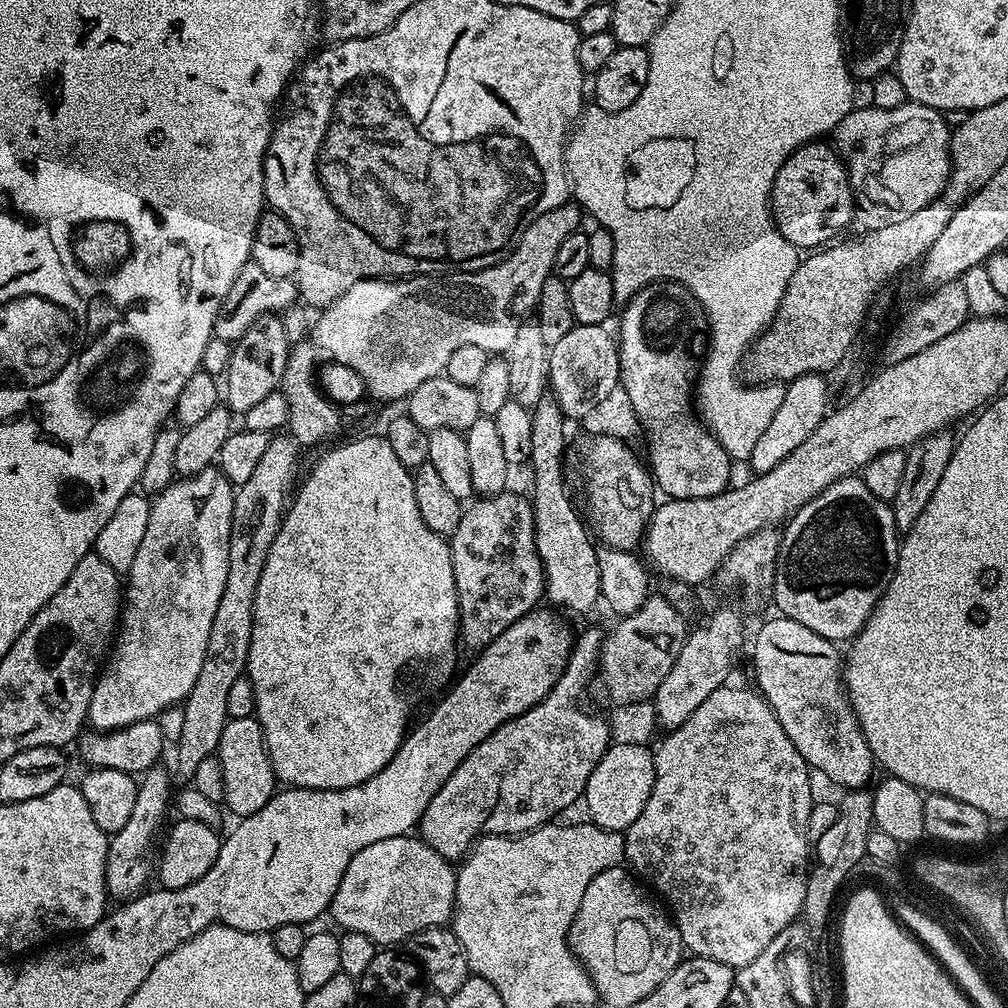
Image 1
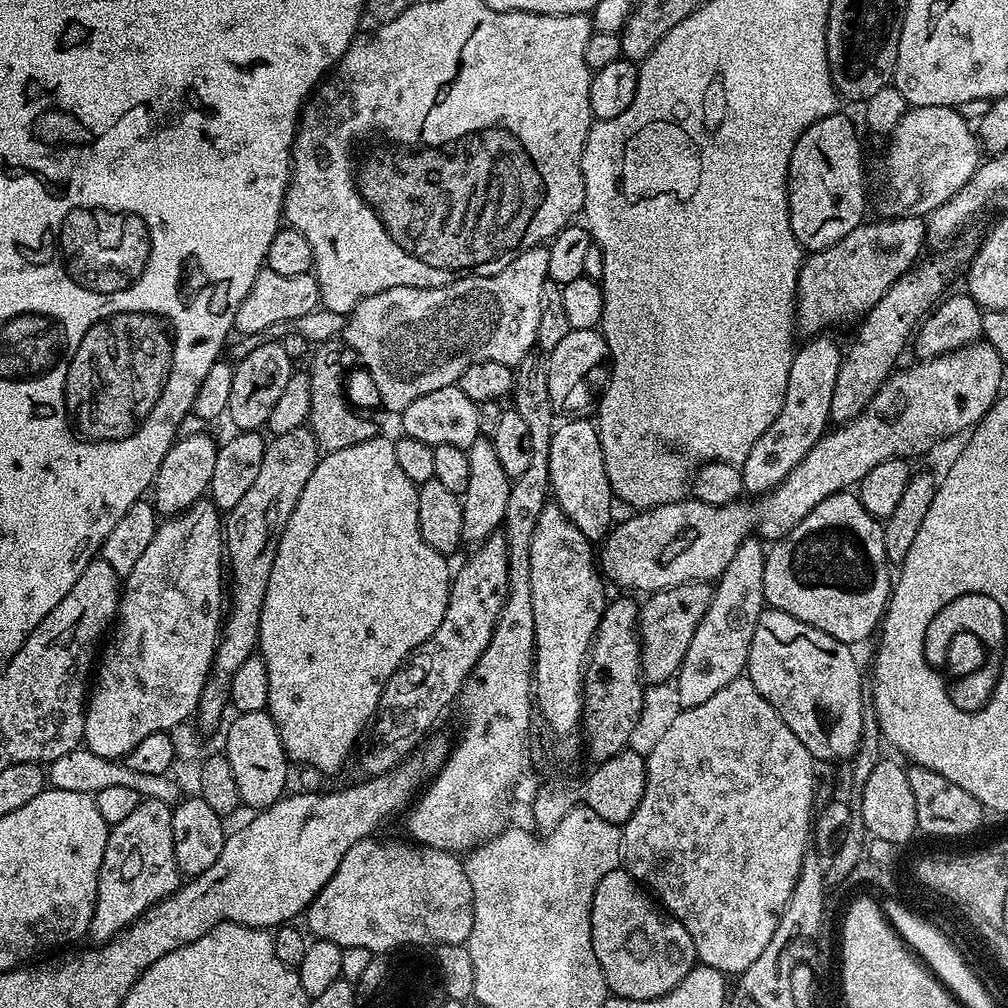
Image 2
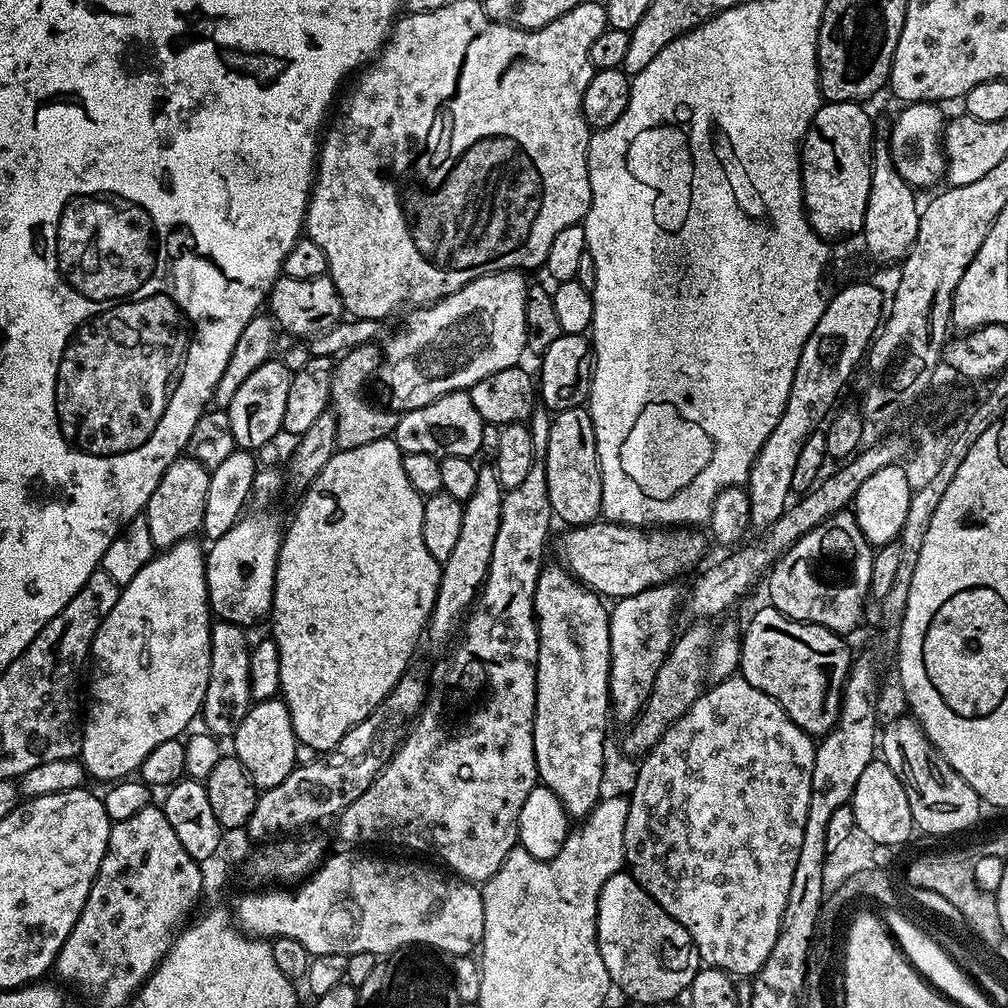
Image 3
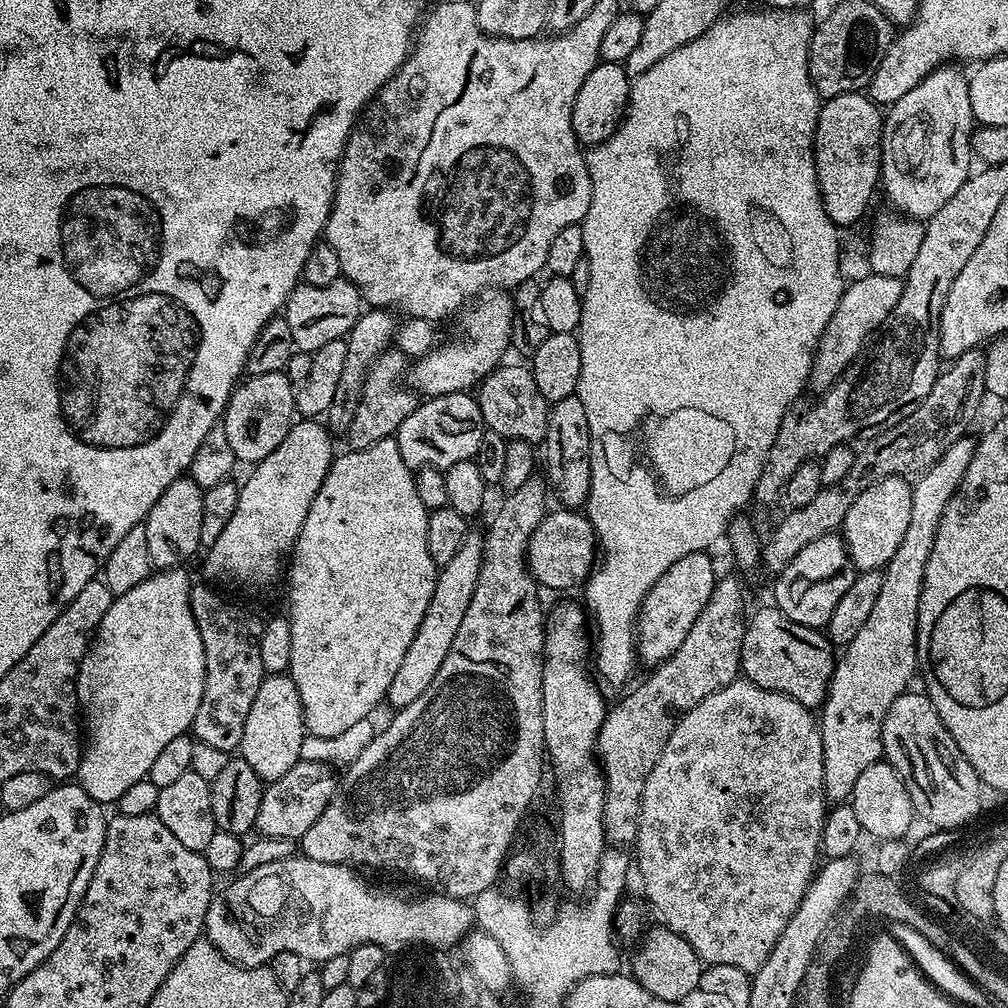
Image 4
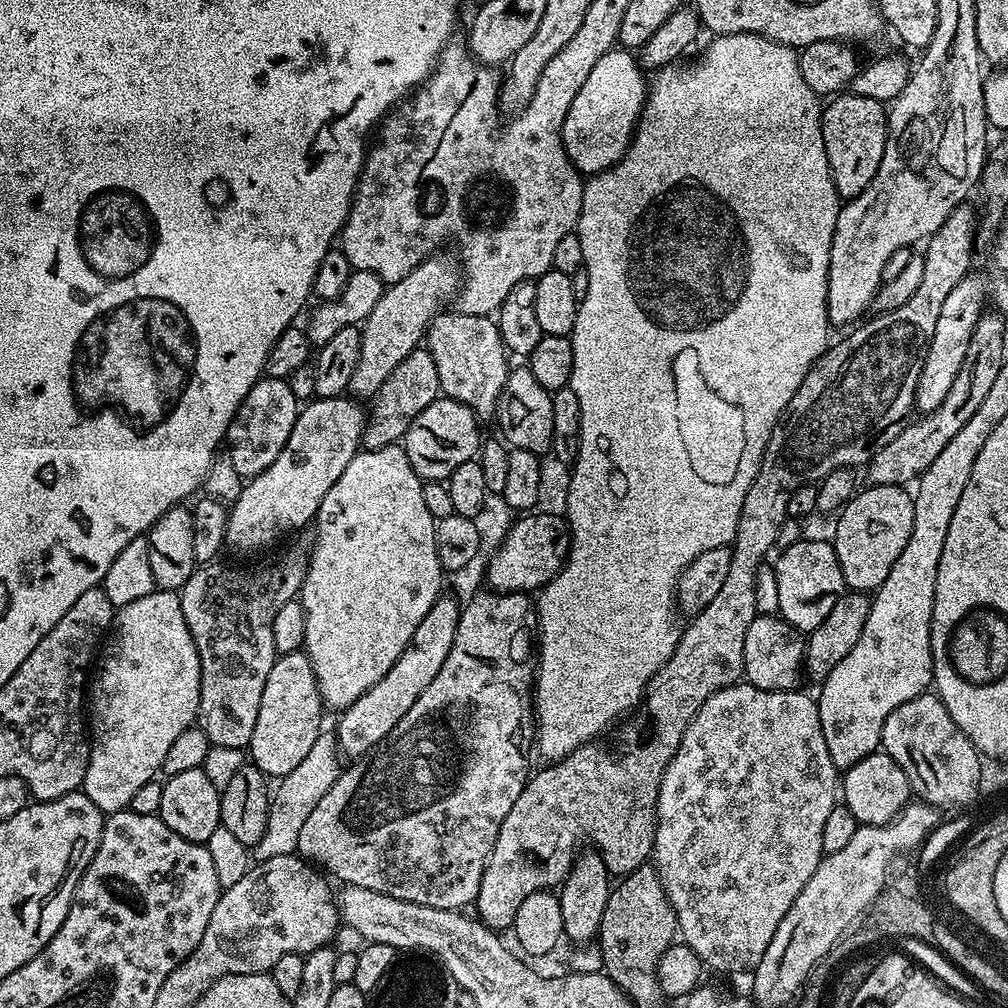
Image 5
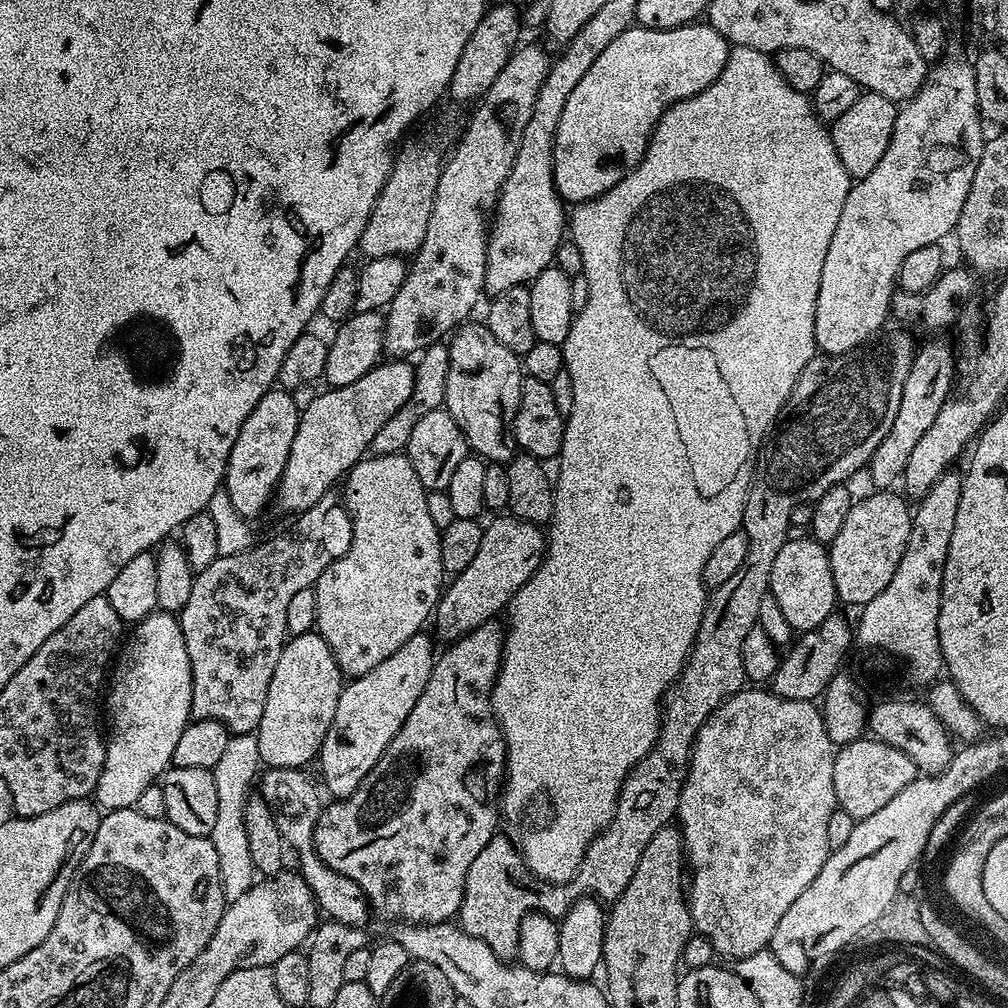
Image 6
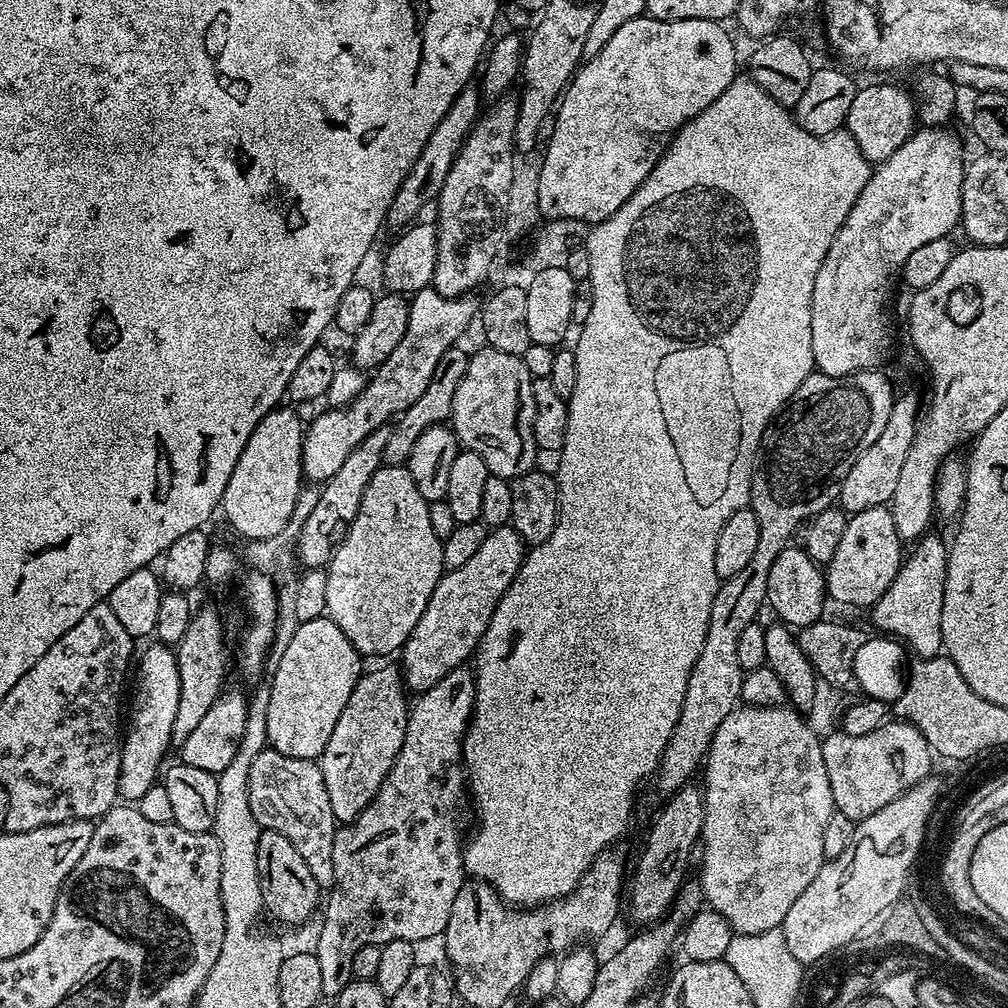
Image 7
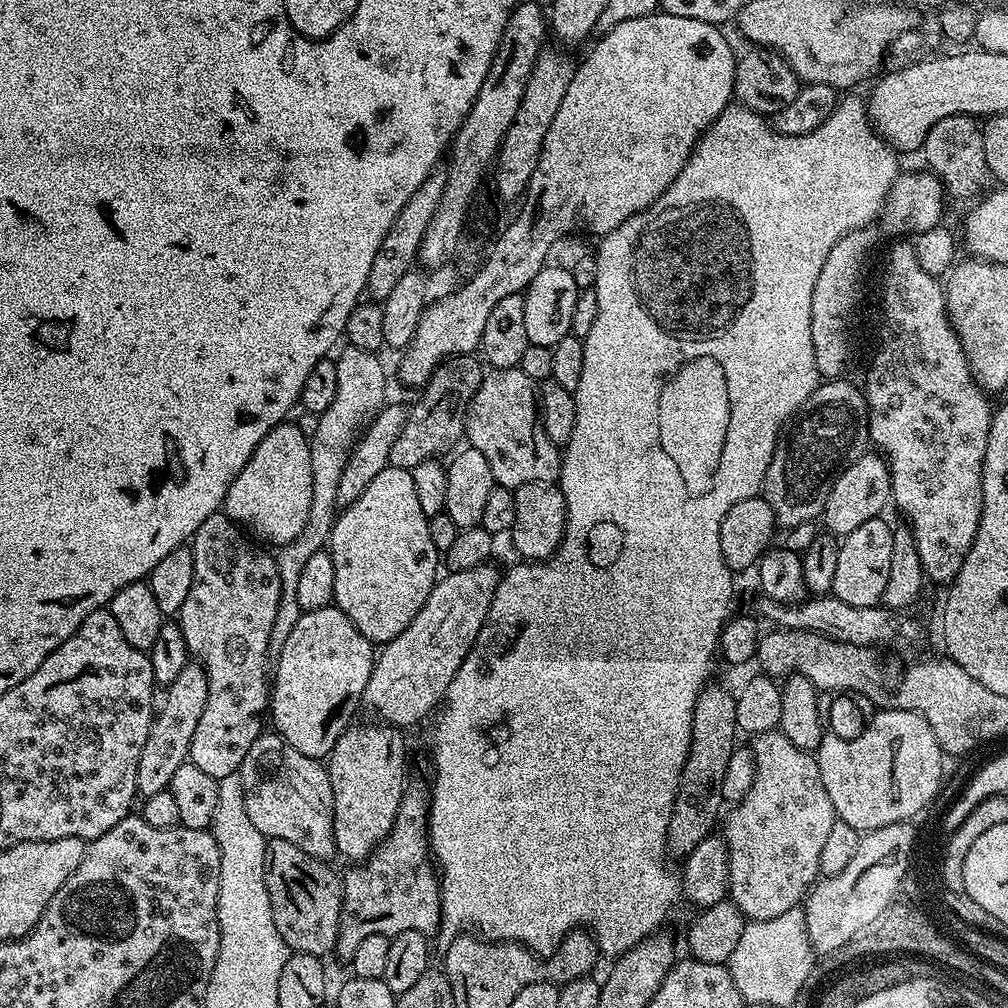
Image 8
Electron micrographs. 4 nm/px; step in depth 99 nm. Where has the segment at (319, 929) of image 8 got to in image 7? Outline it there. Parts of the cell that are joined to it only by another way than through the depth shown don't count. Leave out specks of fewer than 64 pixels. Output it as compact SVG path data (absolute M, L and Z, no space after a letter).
M267 830L261 831L256 845L260 900L267 915L277 916L284 924L304 924L315 912L317 915L322 889L318 882L314 882L314 874L310 874L306 862L302 862L298 850L294 850L294 846L290 846L290 841L282 838L282 834Z

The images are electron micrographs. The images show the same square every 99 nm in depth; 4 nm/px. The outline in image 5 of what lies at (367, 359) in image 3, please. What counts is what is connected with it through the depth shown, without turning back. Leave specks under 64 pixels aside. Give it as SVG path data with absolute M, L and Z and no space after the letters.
M427 347L416 348L394 369L394 374L382 382L374 399L370 404L370 415L364 425L363 447L367 450L382 450L391 444L400 444L404 439L406 430L430 402L434 402L441 395L438 382L438 366L429 354Z

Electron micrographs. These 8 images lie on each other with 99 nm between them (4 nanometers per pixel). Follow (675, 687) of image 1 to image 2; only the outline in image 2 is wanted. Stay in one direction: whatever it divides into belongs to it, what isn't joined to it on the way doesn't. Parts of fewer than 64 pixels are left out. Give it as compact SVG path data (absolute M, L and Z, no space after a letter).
M759 539L741 540L738 551L730 558L730 566L719 573L710 606L702 622L698 622L698 630L694 630L694 638L690 638L690 650L686 650L686 658L682 658L680 670L674 677L682 709L702 706L702 702L718 694L722 686L730 686L730 682L745 675L754 626L758 626L758 618L766 611L765 555L765 545Z

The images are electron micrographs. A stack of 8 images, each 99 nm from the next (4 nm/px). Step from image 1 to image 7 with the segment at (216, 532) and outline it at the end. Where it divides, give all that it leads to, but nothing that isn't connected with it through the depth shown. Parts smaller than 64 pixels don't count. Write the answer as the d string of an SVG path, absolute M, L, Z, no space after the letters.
M152 642L141 656L139 653L138 663L134 668L134 680L135 676L136 689L132 692L132 729L123 733L120 745L118 796L124 802L140 800L142 794L146 794L146 790L150 790L150 786L157 783L162 772L160 763L163 762L168 748L170 749L174 717L178 714L180 697L175 651L167 644Z

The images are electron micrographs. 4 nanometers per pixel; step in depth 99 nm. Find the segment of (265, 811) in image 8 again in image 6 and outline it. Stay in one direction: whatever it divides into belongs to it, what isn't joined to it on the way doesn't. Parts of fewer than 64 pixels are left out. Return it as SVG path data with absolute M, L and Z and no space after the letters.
M268 768L259 777L258 794L266 802L266 806L270 806L270 810L274 814L274 822L278 822L278 830L282 834L285 845L291 851L292 848L296 851L296 856L300 859L300 865L298 865L300 877L310 886L316 899L317 909L323 915L325 912L328 915L325 917L329 921L338 924L345 924L351 928L367 925L368 916L370 917L370 905L364 896L362 886L358 886L358 882L338 874L338 870L326 866L326 862L322 862L322 858L316 853L312 835L322 811L321 789L318 787L317 781L315 779L312 781L306 773L307 771L298 768Z

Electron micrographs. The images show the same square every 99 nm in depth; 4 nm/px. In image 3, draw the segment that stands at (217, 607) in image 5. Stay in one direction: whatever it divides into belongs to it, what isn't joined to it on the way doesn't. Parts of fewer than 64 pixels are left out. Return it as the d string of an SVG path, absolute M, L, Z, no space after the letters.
M216 620L210 634L210 678L206 682L204 705L200 707L200 716L204 720L203 727L217 738L230 738L242 726L242 718L246 718L248 709L253 703L250 694L250 639L243 627L225 620Z

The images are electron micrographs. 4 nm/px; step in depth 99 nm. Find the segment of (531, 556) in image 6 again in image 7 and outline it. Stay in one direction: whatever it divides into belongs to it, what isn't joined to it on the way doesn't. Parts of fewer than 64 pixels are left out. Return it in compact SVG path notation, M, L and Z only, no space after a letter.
M511 526L491 529L482 542L482 547L474 558L466 566L458 566L445 571L442 579L436 587L436 595L430 598L428 610L422 614L420 627L412 631L412 636L405 642L402 649L404 664L402 663L402 675L404 683L413 693L419 694L427 690L429 684L442 682L446 674L450 674L452 668L461 667L464 660L469 659L470 654L475 653L480 639L484 636L484 628L490 622L492 611L498 606L502 594L514 582L517 570L522 566L526 555L526 545L524 539L516 533L516 529Z

